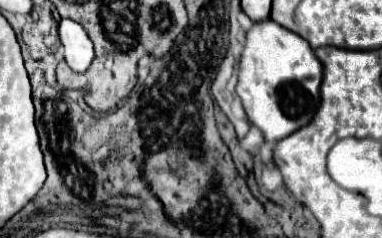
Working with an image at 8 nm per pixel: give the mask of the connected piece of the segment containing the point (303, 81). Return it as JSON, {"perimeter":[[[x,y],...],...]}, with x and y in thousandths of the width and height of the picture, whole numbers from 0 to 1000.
{"perimeter":[[[712,80],[675,88],[644,130],[618,399],[634,424],[649,508],[686,550],[696,592],[733,592],[812,517],[838,433],[838,349],[843,273],[791,155],[759,139]]]}

